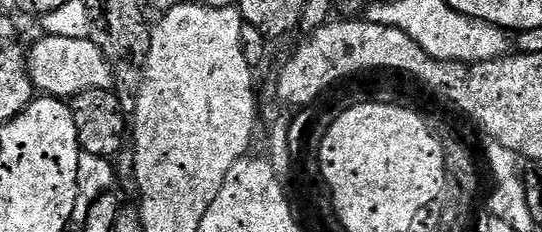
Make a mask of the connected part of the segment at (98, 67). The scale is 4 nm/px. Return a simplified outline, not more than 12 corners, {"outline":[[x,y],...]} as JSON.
{"outline":[[45,35],[27,58],[33,86],[69,101],[115,83],[92,38]]}

